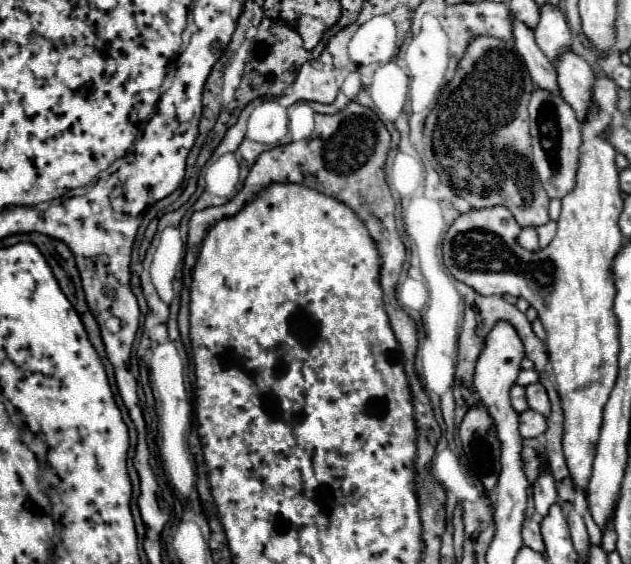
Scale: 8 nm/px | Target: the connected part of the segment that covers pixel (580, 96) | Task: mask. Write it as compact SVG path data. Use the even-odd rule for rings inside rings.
M573 51L561 53L561 57L557 57L553 63L561 97L573 107L579 121L585 121L591 107L591 89L595 83L591 65Z

